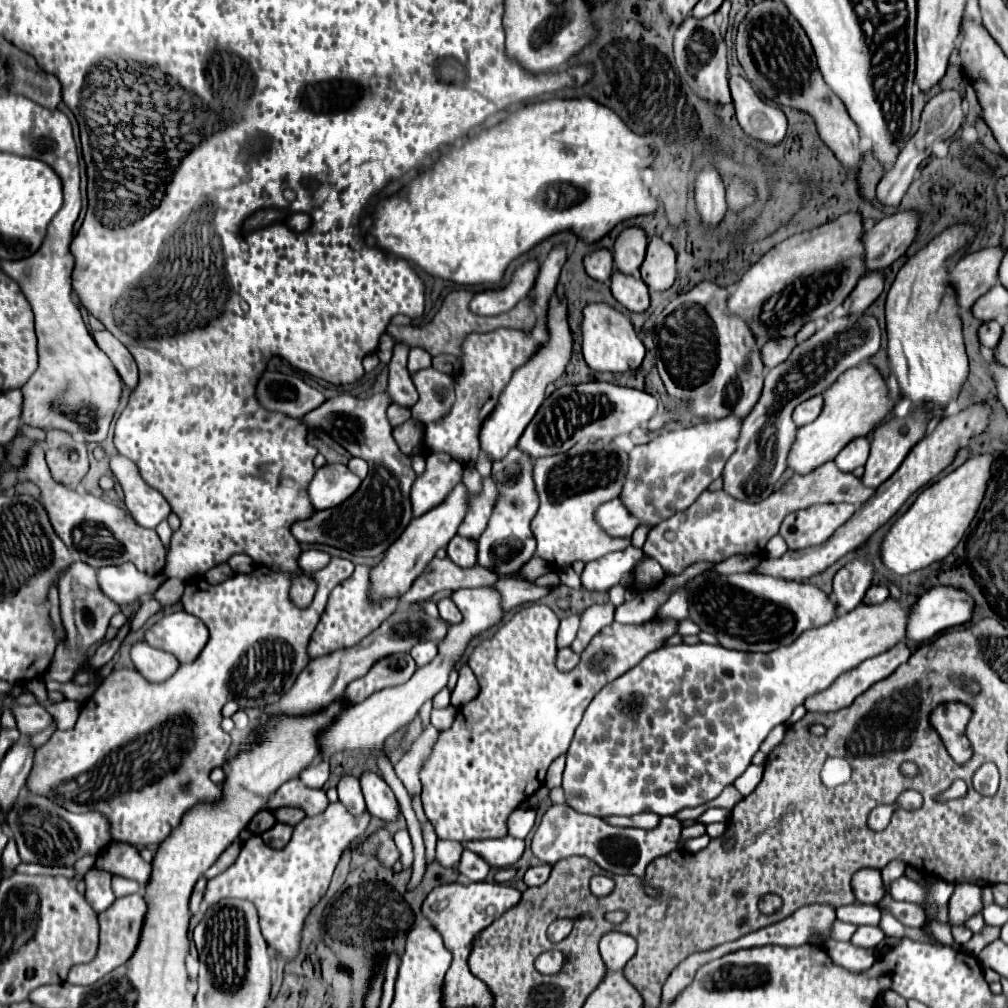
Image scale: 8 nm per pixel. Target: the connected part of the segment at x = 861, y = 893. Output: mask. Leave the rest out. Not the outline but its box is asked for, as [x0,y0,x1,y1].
[852,868,886,904]

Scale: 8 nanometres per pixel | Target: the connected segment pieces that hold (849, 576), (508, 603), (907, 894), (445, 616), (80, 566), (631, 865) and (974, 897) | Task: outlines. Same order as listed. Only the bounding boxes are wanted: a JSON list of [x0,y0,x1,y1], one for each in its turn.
[[834,560,872,612],[490,578,550,610],[890,876,929,918],[438,598,462,624],[44,560,118,684],[530,786,742,878],[950,883,994,924]]

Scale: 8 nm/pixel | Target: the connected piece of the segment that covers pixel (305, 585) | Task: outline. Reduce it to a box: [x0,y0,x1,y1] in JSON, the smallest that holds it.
[290,578,314,606]

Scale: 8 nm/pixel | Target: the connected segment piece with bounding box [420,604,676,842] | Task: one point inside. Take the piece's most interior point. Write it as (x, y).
(495, 755)

